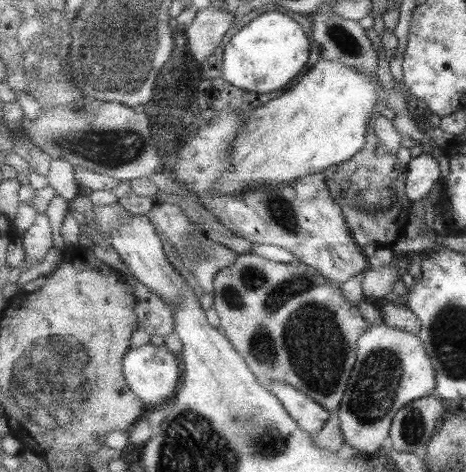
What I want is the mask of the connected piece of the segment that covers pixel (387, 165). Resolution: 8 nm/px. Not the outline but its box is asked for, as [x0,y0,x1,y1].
[327,131,411,247]

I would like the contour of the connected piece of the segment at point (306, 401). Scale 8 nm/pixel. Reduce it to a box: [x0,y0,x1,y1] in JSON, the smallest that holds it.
[270,382,332,436]

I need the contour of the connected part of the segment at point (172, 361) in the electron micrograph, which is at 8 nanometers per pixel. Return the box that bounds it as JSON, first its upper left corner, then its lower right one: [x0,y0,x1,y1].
[124,341,179,408]

